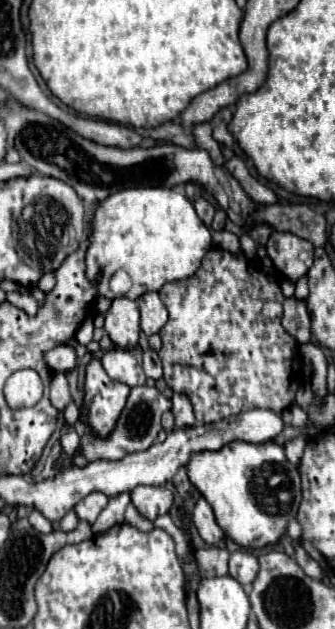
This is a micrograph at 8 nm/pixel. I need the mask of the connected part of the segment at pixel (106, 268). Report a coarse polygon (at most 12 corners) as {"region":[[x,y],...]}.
{"region":[[133,187],[95,209],[87,277],[127,297],[191,277],[211,231],[183,193]]}

